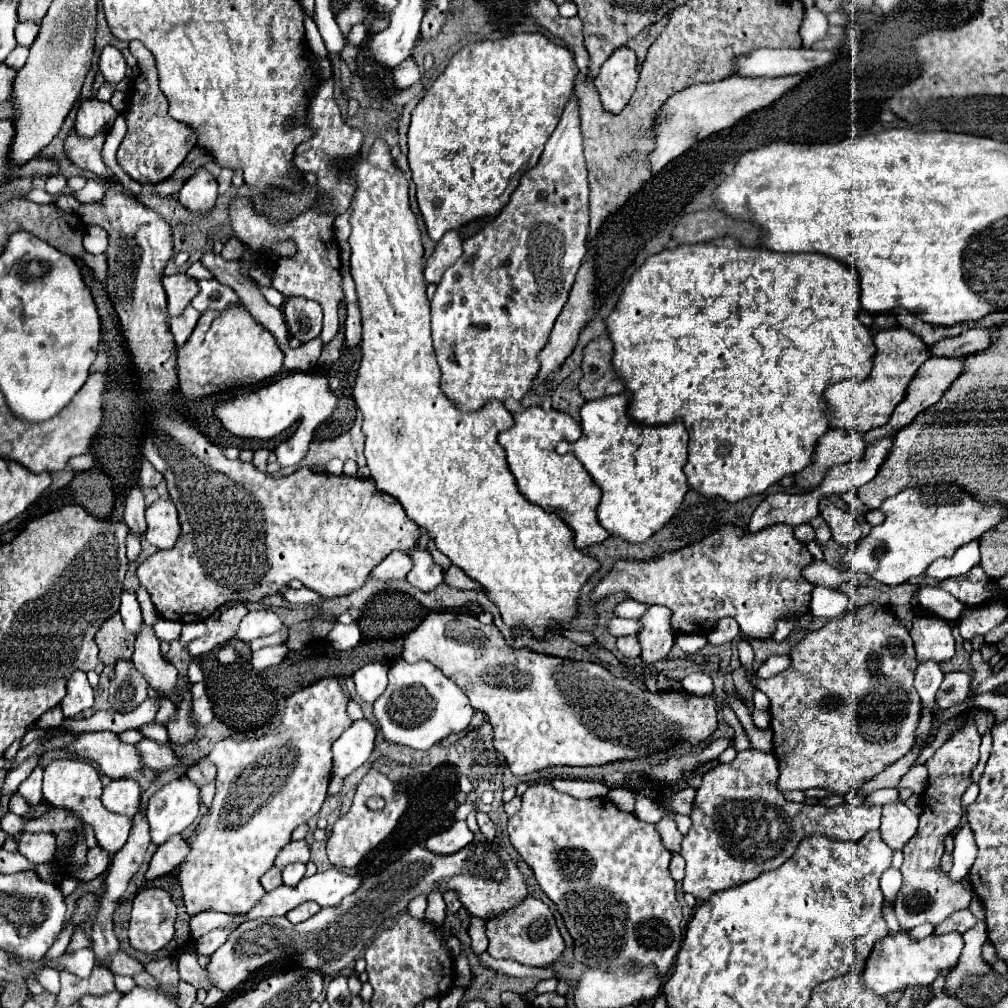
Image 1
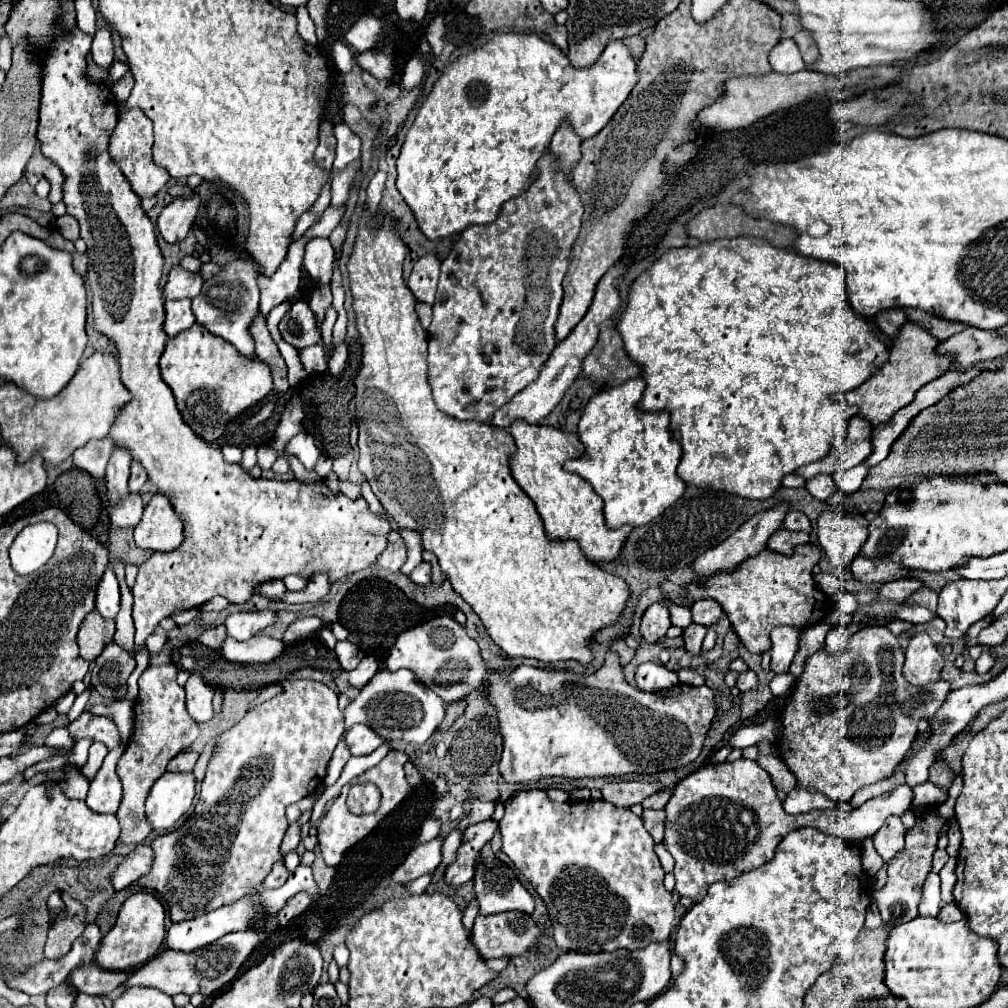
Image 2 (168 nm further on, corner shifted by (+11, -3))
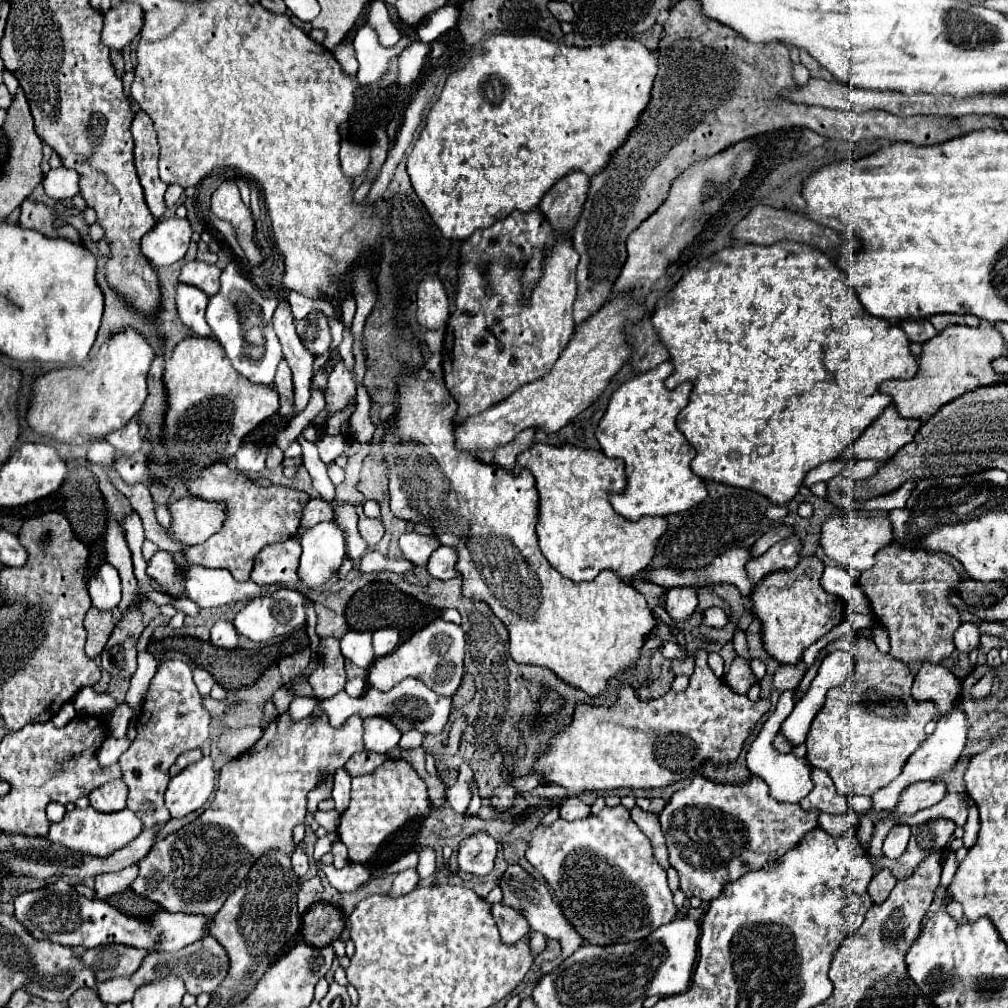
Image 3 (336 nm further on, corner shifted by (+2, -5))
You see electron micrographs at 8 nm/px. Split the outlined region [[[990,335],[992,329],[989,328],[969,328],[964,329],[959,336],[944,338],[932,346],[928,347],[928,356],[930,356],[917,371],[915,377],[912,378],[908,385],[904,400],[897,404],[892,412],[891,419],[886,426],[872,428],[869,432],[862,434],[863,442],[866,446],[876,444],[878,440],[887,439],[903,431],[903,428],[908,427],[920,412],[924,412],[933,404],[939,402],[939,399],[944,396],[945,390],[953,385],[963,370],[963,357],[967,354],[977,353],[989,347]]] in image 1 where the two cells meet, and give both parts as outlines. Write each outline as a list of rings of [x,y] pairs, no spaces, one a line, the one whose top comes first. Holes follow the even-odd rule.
[[[969,328],[964,329],[959,336],[944,338],[932,346],[928,347],[928,356],[963,358],[967,354],[977,353],[989,347],[992,329],[989,328]]]
[[[929,357],[924,364],[922,364],[917,371],[915,377],[912,378],[908,385],[908,391],[906,391],[904,400],[897,404],[892,412],[891,419],[886,426],[878,428],[872,428],[869,432],[862,434],[863,442],[866,446],[872,446],[876,444],[878,440],[887,439],[897,434],[899,431],[903,431],[903,428],[908,427],[916,416],[920,415],[920,412],[924,412],[927,408],[932,407],[933,404],[939,402],[939,399],[944,396],[945,390],[949,386],[953,385],[963,370],[963,358],[953,357]]]

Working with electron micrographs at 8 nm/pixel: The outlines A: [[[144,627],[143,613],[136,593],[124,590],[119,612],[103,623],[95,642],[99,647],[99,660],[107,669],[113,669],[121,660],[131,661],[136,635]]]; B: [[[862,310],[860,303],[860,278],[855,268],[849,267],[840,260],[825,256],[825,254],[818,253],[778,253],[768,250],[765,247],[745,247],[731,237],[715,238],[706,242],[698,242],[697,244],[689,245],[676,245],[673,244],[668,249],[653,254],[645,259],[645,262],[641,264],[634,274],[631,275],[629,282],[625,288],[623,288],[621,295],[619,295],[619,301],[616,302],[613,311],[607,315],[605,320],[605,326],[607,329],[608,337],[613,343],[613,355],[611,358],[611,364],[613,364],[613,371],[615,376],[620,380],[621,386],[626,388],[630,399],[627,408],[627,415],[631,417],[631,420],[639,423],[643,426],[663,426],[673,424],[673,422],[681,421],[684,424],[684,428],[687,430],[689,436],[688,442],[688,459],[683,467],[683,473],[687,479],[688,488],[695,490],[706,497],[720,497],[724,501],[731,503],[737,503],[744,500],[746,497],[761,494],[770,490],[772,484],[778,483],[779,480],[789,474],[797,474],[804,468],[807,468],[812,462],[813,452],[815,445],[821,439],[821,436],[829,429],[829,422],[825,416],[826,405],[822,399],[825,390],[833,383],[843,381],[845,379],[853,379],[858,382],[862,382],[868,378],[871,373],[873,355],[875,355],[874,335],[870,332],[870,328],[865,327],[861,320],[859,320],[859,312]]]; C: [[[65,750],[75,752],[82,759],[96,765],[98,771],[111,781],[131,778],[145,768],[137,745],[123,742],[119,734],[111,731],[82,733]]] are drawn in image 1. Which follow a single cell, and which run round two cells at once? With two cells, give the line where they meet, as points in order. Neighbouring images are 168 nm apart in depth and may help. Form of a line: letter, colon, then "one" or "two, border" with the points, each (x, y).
A: two, border (117, 613), (120, 615), (122, 624), (134, 636)
B: one
C: one

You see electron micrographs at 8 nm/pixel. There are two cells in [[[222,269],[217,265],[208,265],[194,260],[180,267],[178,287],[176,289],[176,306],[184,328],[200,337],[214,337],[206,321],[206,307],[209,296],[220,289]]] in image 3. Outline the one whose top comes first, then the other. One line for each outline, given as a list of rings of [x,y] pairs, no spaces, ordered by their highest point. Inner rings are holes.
[[[194,260],[180,267],[178,282],[193,285],[204,291],[207,296],[213,296],[219,292],[221,272],[222,269],[217,265]]]
[[[178,282],[176,289],[176,306],[184,328],[200,337],[214,337],[206,321],[206,307],[209,296],[193,285]]]

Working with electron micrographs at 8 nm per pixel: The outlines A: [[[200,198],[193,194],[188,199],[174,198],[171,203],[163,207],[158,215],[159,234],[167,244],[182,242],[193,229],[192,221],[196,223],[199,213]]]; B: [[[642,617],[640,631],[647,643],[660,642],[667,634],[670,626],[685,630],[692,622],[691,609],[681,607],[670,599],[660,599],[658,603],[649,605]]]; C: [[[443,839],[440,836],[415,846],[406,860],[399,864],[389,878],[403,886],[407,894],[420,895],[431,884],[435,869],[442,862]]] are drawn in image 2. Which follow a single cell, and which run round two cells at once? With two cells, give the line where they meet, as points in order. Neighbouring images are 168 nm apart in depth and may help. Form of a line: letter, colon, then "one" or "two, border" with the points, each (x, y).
A: one
B: two, border (658, 603), (661, 602), (668, 608), (669, 622), (672, 625)
C: two, border (432, 872), (429, 871), (421, 874), (416, 879), (406, 882), (403, 886)

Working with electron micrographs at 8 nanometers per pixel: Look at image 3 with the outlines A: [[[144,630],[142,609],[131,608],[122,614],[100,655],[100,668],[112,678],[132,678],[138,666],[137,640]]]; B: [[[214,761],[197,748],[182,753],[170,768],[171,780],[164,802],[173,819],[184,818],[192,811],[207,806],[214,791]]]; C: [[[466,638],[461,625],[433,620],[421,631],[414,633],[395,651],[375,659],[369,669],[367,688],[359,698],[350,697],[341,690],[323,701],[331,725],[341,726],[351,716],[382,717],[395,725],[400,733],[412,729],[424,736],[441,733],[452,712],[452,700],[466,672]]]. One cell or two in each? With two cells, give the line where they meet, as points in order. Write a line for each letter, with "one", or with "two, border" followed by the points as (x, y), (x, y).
A: one
B: two, border (204, 756), (185, 766), (172, 776)
C: two, border (367, 687), (376, 687), (384, 691), (403, 678), (414, 676), (437, 693), (450, 697)

